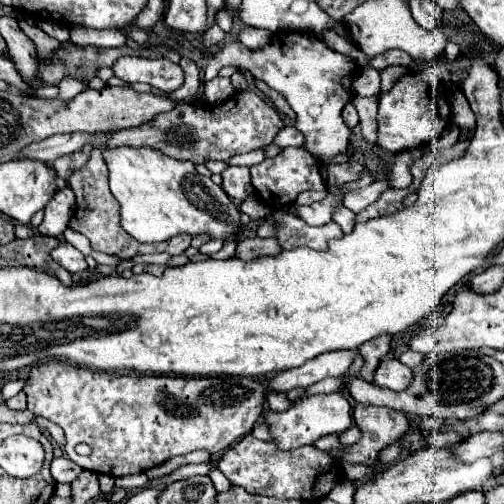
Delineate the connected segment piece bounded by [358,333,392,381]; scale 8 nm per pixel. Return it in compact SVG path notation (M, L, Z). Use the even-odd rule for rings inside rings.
M386 333L386 335L378 335L378 337L366 341L364 345L358 347L358 349L360 349L360 355L362 355L364 361L366 361L366 365L364 365L362 371L360 371L360 377L362 377L362 379L372 381L374 369L378 367L380 359L382 359L382 357L388 353L388 349L390 349L390 339L392 339L392 337Z

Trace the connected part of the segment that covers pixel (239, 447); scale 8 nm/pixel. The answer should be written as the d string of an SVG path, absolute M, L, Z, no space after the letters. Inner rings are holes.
M246 435L234 447L226 449L218 459L218 469L228 477L232 485L240 485L248 493L300 501L318 501L326 497L332 485L340 479L338 463L314 445L282 451L274 441L258 441L252 435Z

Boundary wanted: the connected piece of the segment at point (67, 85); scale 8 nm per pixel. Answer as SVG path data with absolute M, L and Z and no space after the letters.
M64 77L64 79L60 81L58 87L60 87L60 95L58 95L58 99L62 99L62 101L72 99L72 97L76 97L78 93L82 93L82 91L86 89L86 85L82 85L82 81L72 79L72 77Z

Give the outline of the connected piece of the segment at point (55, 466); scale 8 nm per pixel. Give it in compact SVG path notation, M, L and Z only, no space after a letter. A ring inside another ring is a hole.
M58 457L58 459L52 459L50 471L52 471L52 477L56 479L56 483L72 483L76 479L76 475L82 473L82 467L66 457Z

